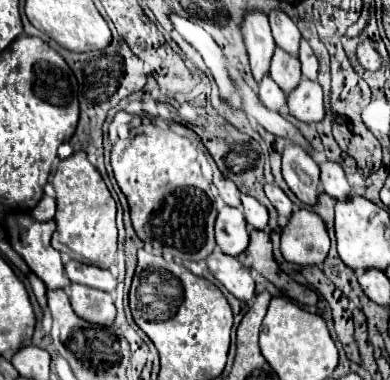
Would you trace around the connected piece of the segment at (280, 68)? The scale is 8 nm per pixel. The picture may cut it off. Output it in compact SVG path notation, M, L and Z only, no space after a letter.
M274 50L274 58L270 64L270 76L272 80L284 90L290 92L300 82L300 60L298 56L286 54L284 50Z

